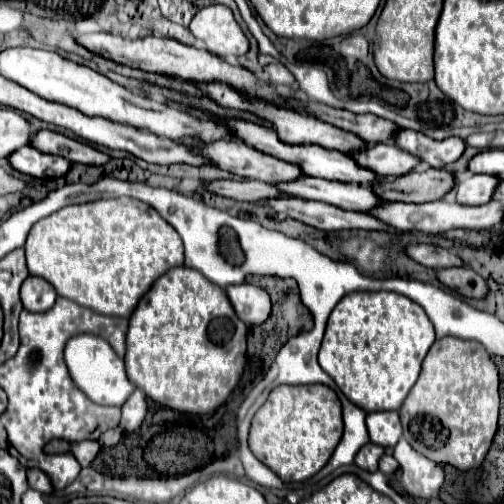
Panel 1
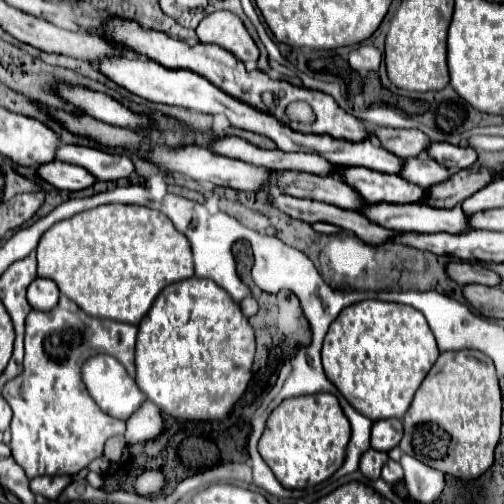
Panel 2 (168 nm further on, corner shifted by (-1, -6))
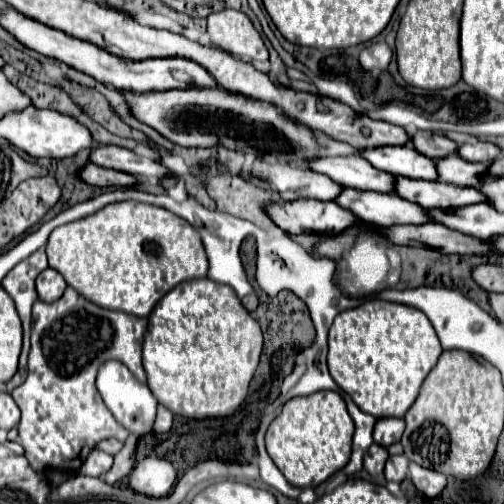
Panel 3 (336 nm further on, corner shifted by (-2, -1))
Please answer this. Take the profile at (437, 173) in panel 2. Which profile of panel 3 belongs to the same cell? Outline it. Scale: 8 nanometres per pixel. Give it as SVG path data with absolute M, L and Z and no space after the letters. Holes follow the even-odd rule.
M447 155L435 159L437 179L457 187L479 187L481 175L485 175L487 163L469 163L459 155Z

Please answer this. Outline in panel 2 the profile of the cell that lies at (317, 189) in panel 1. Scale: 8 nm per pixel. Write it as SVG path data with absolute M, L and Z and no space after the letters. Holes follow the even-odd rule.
M366 204L362 214L378 222L390 230L406 230L406 232L466 232L470 230L468 214L460 204L454 208L432 208L428 204Z

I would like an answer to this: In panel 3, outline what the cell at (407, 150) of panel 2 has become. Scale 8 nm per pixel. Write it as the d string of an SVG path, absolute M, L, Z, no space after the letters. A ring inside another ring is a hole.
M417 131L415 135L411 135L411 143L419 153L423 153L429 159L453 155L457 151L457 143L433 131Z

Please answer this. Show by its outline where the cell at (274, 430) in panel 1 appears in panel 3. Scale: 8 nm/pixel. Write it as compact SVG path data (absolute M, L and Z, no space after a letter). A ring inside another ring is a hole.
M319 391L307 397L293 397L271 421L265 445L269 457L295 487L317 487L335 471L347 465L355 425L347 413L345 401L335 391Z

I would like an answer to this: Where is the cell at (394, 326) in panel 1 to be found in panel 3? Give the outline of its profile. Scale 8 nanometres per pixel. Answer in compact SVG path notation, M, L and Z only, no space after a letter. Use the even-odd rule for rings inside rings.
M371 299L355 309L341 311L331 329L329 329L329 353L327 353L327 365L331 377L337 381L337 385L351 395L351 399L361 407L361 411L381 419L381 417L403 417L407 409L417 399L419 387L431 367L437 363L439 355L443 353L441 343L437 339L437 333L433 331L433 325L429 319L409 305L399 305L391 301Z

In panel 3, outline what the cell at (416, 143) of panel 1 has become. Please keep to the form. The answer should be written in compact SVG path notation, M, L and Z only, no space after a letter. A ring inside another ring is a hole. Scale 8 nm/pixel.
M479 141L479 143L475 143L475 145L471 145L471 143L461 145L461 147L457 149L457 153L459 153L459 157L463 157L465 161L481 161L481 163L491 163L493 159L501 157L499 147L495 147L493 143L483 143L483 141Z

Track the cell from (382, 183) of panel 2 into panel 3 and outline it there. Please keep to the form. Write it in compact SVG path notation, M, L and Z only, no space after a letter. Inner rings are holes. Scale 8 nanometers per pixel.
M395 179L395 195L405 201L417 203L421 207L437 207L437 209L453 209L463 205L473 205L485 201L485 197L473 187L457 187L441 181L423 181L423 179Z

